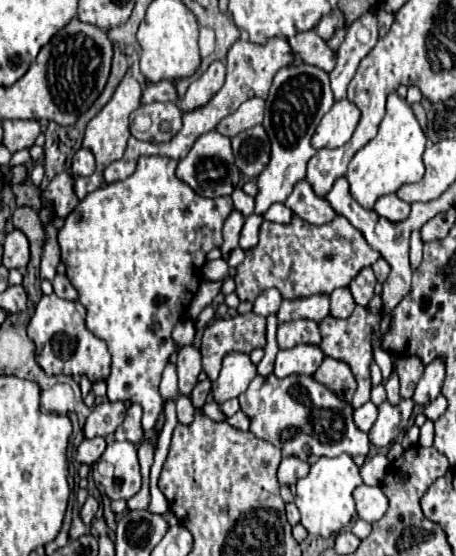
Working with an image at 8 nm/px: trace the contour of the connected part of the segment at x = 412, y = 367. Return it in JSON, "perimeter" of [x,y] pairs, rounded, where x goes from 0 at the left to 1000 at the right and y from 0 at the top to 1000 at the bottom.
{"perimeter":[[[877,642],[868,653],[868,667],[877,678],[877,710],[886,718],[904,714],[912,700],[912,685],[930,671],[930,653],[917,642]]]}

